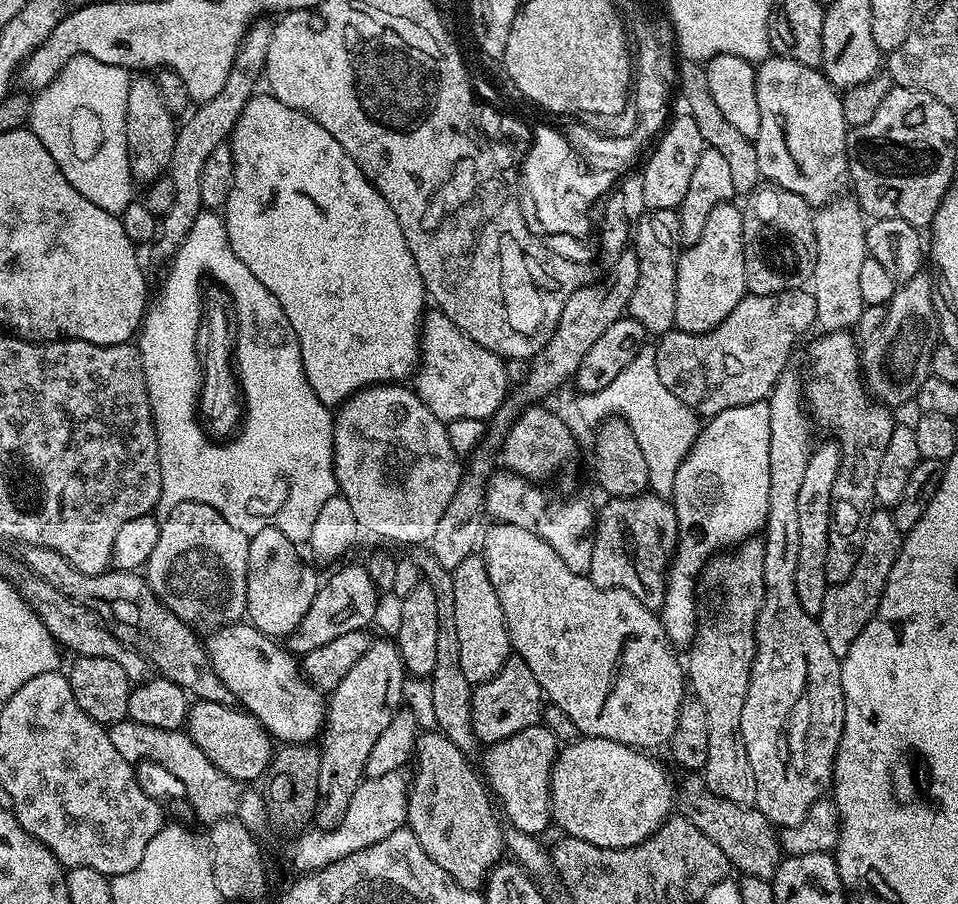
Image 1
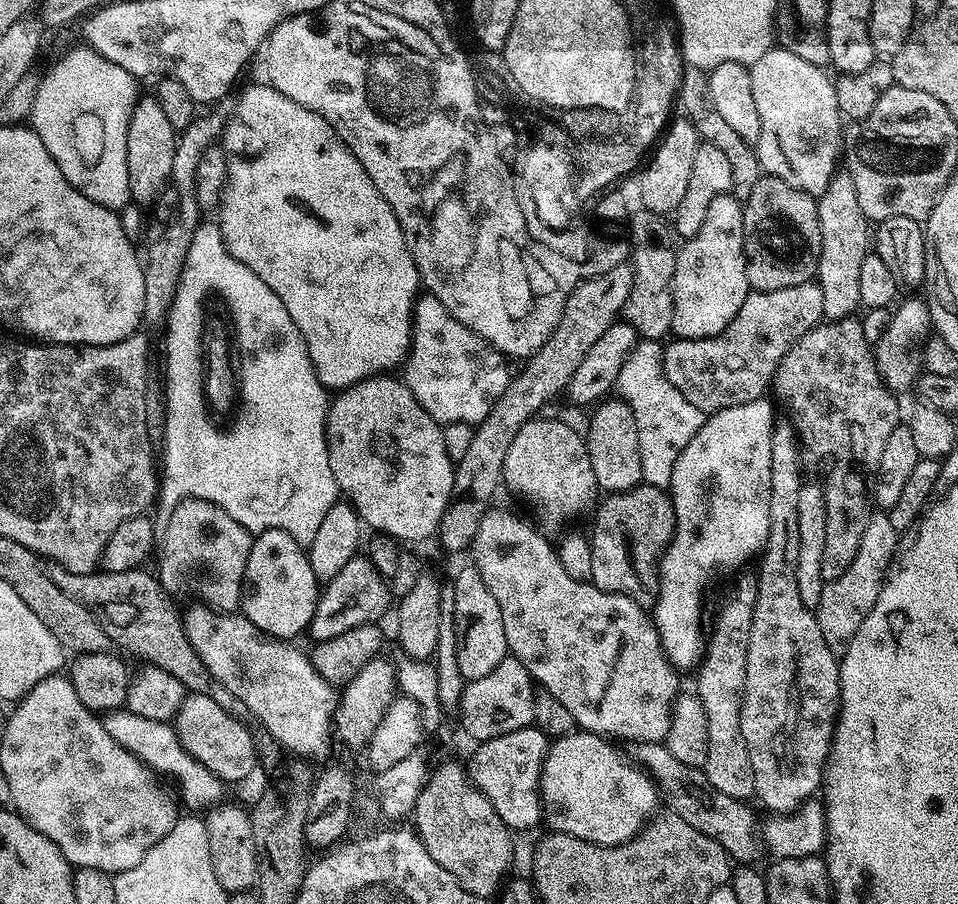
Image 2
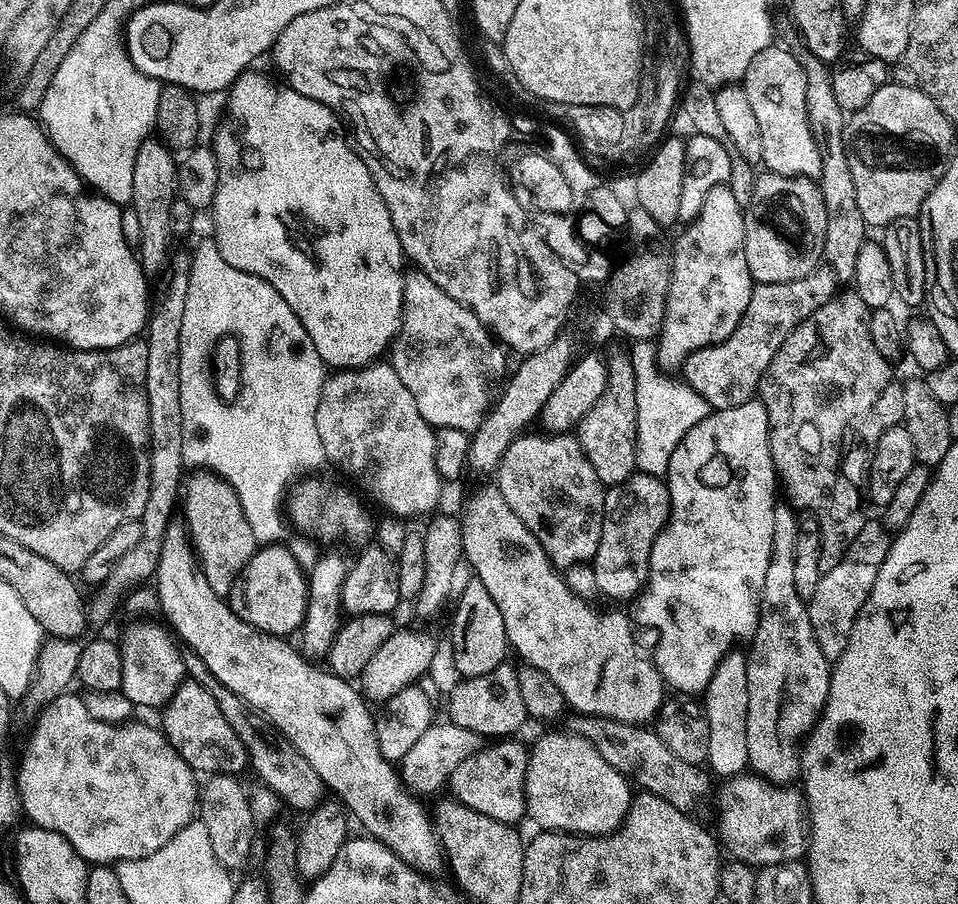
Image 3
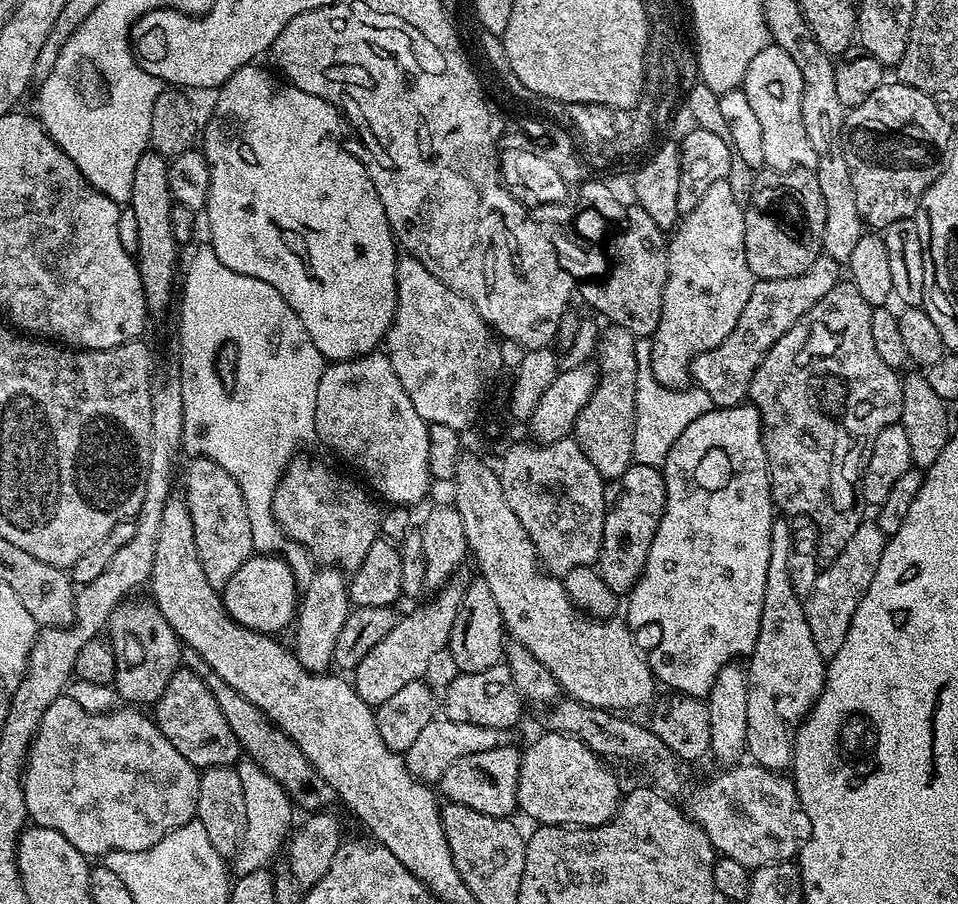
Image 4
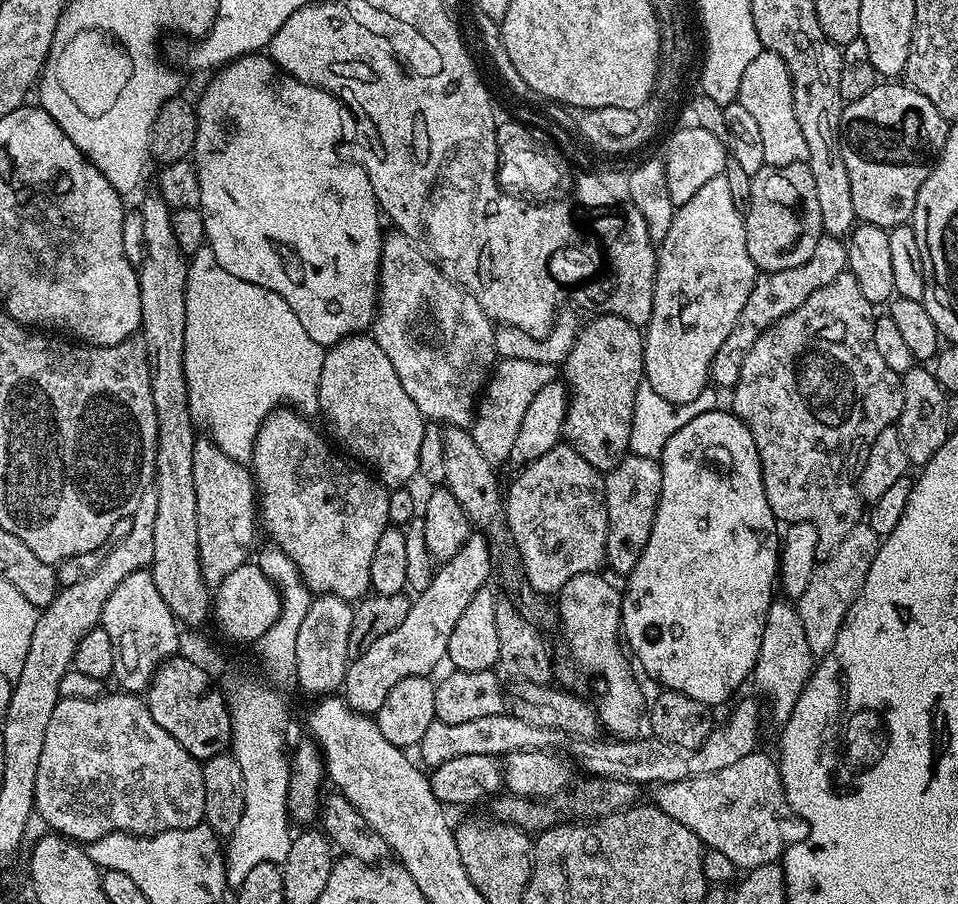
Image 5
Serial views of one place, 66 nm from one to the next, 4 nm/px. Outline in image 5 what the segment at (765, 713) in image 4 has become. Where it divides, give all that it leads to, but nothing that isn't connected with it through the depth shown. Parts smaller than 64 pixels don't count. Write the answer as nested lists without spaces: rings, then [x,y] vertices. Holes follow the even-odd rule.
[[[784,598],[773,599],[766,614],[766,630],[762,630],[762,650],[758,650],[754,681],[760,687],[759,695],[766,701],[767,711],[768,708],[772,711],[777,725],[783,726],[790,718],[794,702],[798,702],[802,690],[807,686],[813,667],[814,657],[806,643],[806,634],[802,631],[802,620],[798,618],[795,603]]]

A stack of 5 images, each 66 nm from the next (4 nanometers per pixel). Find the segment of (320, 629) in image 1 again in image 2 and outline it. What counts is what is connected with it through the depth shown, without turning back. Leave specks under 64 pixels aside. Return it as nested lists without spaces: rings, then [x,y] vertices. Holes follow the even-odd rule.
[[[357,554],[338,570],[335,577],[323,585],[310,625],[310,636],[316,642],[329,640],[338,638],[338,634],[346,634],[346,630],[354,630],[354,626],[379,621],[379,616],[393,600],[389,581],[373,566],[367,555]]]

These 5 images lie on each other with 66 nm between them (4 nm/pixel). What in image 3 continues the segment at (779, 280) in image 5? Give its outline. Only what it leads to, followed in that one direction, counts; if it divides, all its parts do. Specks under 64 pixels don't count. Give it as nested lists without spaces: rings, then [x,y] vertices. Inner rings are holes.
[[[821,266],[794,282],[756,284],[746,305],[746,314],[738,322],[734,334],[717,344],[699,348],[689,354],[682,365],[682,379],[708,403],[709,409],[742,406],[757,395],[760,380],[768,374],[774,354],[782,342],[792,340],[792,331],[800,323],[811,321],[812,315],[837,295],[838,281],[831,268]]]

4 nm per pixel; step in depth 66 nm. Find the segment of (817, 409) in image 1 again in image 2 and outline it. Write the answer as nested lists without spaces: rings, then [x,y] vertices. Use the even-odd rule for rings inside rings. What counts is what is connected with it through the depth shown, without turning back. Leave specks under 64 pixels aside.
[[[859,319],[828,320],[811,328],[782,358],[772,379],[771,391],[776,392],[775,399],[789,412],[790,423],[802,445],[816,460],[828,460],[828,469],[824,472],[822,489],[826,504],[826,547],[822,549],[822,578],[825,582],[842,578],[854,554],[858,554],[858,542],[862,542],[862,533],[870,515],[870,484],[864,481],[864,468],[860,464],[875,466],[882,458],[882,449],[886,447],[886,438],[902,423],[900,404],[892,397],[890,389],[880,377],[880,368],[874,355],[873,345],[869,344],[864,325]]]

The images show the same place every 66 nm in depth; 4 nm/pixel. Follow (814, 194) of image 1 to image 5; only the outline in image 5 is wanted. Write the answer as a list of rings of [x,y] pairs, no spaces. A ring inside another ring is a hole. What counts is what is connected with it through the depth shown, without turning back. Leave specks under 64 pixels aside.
[[[762,50],[758,58],[746,66],[746,71],[742,73],[738,103],[746,106],[746,111],[755,119],[766,153],[765,165],[790,166],[807,161],[806,138],[802,138],[802,126],[798,126],[798,117],[794,115],[790,70],[786,70],[786,62],[782,62],[778,54]]]

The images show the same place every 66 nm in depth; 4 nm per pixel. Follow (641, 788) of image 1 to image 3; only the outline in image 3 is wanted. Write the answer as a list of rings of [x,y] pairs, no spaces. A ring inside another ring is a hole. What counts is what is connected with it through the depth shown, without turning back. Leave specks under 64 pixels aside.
[[[567,730],[548,732],[536,745],[531,745],[528,753],[524,787],[526,816],[540,830],[571,832],[578,836],[608,836],[623,824],[632,809],[634,788],[631,787],[628,777],[614,770],[614,766],[610,766],[610,762],[606,762],[586,738]]]

